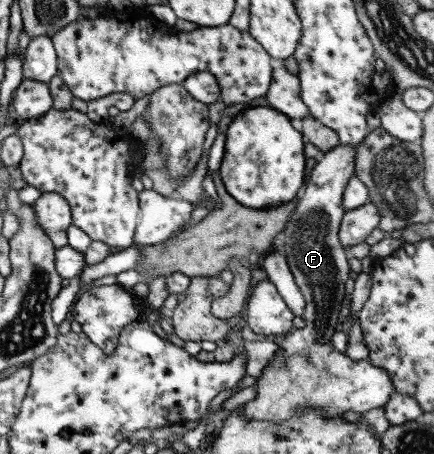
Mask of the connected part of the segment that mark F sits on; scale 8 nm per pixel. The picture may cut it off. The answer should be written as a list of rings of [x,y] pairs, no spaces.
[[[338,144],[322,153],[309,174],[307,184],[303,184],[303,195],[299,196],[295,203],[295,210],[291,212],[285,228],[281,230],[284,244],[281,248],[285,252],[283,257],[287,260],[295,284],[303,295],[304,309],[300,314],[303,318],[303,327],[293,328],[285,334],[281,344],[275,344],[277,346],[274,351],[275,355],[269,359],[261,376],[256,378],[257,381],[252,386],[255,398],[242,405],[241,415],[247,420],[267,420],[275,426],[289,418],[299,417],[306,411],[318,411],[329,420],[341,418],[345,412],[353,412],[356,416],[363,415],[373,408],[382,408],[392,391],[392,385],[385,372],[369,364],[368,357],[353,361],[331,345],[331,336],[337,324],[337,314],[345,294],[345,282],[351,272],[343,253],[344,247],[341,246],[337,233],[344,213],[341,196],[347,186],[347,180],[355,175],[353,160],[355,160],[355,145]]]

